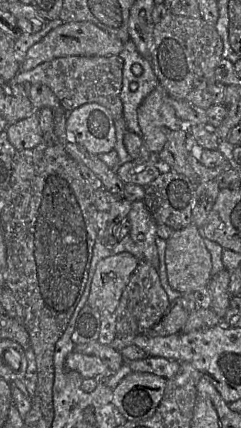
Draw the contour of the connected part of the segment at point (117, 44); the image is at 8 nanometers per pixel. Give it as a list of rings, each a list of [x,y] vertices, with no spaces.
[[[66,22],[51,30],[43,39],[30,47],[20,68],[21,71],[29,71],[42,63],[61,57],[116,56],[123,49],[124,43],[92,22]]]

